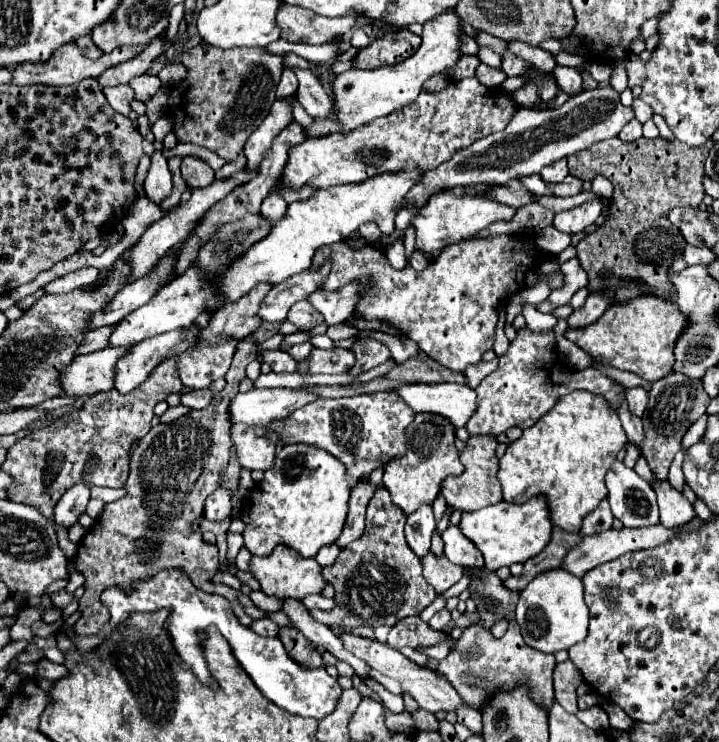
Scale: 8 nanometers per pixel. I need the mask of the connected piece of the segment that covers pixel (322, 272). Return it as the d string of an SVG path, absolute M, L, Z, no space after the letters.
M329 264L319 270L303 270L303 274L295 274L295 278L287 278L279 286L273 286L269 294L261 302L259 318L263 322L283 322L287 318L289 308L305 300L307 294L313 294L329 274Z

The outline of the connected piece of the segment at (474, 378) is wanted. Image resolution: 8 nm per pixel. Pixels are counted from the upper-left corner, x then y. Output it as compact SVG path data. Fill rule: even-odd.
M493 358L491 362L481 360L481 362L477 362L477 364L467 366L467 370L465 370L463 374L467 376L467 384L469 384L471 388L477 388L479 382L481 382L487 374L491 374L495 368L497 368L497 358Z

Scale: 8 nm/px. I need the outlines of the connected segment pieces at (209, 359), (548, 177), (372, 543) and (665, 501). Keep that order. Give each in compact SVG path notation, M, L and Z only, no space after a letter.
M195 338L183 342L183 346L177 346L167 358L175 358L179 362L179 376L185 386L191 390L203 390L217 378L225 376L237 342L225 342L217 348L193 348L195 342Z
M567 158L557 160L557 162L551 162L551 166L545 166L545 168L539 172L539 176L541 176L545 182L563 182L567 174L569 174Z
M379 486L367 506L365 532L361 538L341 550L335 564L321 570L325 582L335 588L333 610L313 610L313 618L327 626L395 626L401 618L421 614L437 592L421 574L421 560L409 548L403 528L407 514L393 504L385 486Z
M655 480L651 484L651 488L657 494L663 526L667 526L667 528L681 526L681 524L689 522L691 518L695 518L695 510L691 506L691 502L679 490L675 490L667 480Z

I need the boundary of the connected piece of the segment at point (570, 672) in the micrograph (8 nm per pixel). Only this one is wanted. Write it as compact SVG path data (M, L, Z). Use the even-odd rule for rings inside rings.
M565 660L563 664L555 666L553 678L555 678L555 700L569 714L577 714L579 706L577 706L577 694L575 694L575 690L583 682L581 672L575 668L575 664L571 660Z

